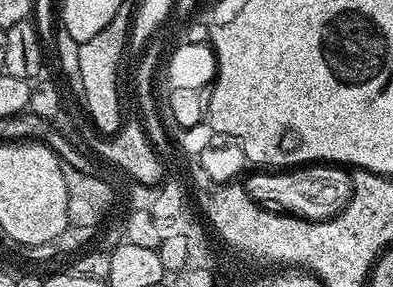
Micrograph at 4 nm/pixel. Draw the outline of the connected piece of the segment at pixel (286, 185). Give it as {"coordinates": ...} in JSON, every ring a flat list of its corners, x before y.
{"coordinates":[[313,164,281,171,256,171,245,178,244,186,257,203,312,222,339,215,352,199,351,174,336,165]]}

